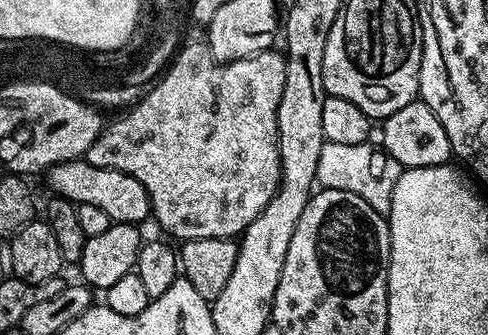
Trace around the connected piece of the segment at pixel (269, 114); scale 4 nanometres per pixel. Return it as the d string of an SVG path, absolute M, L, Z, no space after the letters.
M205 43L190 44L184 47L173 57L172 63L161 73L160 79L153 85L154 89L147 91L137 103L129 110L123 111L119 120L114 120L103 127L101 134L88 146L85 160L92 166L104 166L108 170L120 170L124 174L132 174L144 190L148 190L150 199L150 211L153 219L158 219L158 224L167 232L167 237L175 241L199 240L200 238L231 238L241 237L247 226L254 221L256 214L272 202L272 198L278 189L278 183L282 177L282 163L280 162L280 150L278 149L278 107L280 106L280 94L284 94L284 74L286 73L286 57L281 51L267 50L257 52L243 60L237 60L231 64L219 64L210 57L210 49Z

